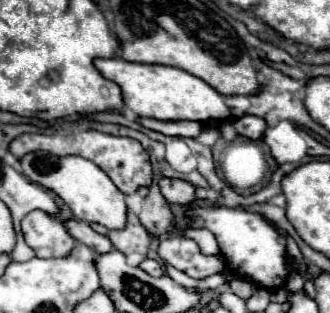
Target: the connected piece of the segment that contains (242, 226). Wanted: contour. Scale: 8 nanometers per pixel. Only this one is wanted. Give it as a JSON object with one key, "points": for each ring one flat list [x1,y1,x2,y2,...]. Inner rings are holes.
{"points":[[198,207,190,209,188,215,192,217,192,227,206,227,214,233,220,253,226,259,226,265,236,275,248,277,264,289,278,289,286,283,290,265,286,259,286,239,258,213,228,207]]}

